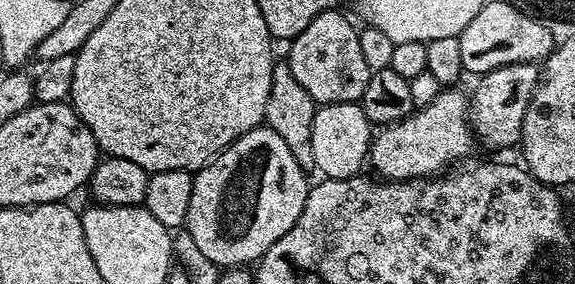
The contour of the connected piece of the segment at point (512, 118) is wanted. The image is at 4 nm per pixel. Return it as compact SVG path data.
M522 62L521 64L509 64L499 66L488 74L482 75L475 86L475 91L469 94L469 117L474 137L479 138L491 150L507 150L510 146L518 147L523 137L523 121L525 112L529 108L529 100L533 96L536 86L541 81L541 70L536 63Z

